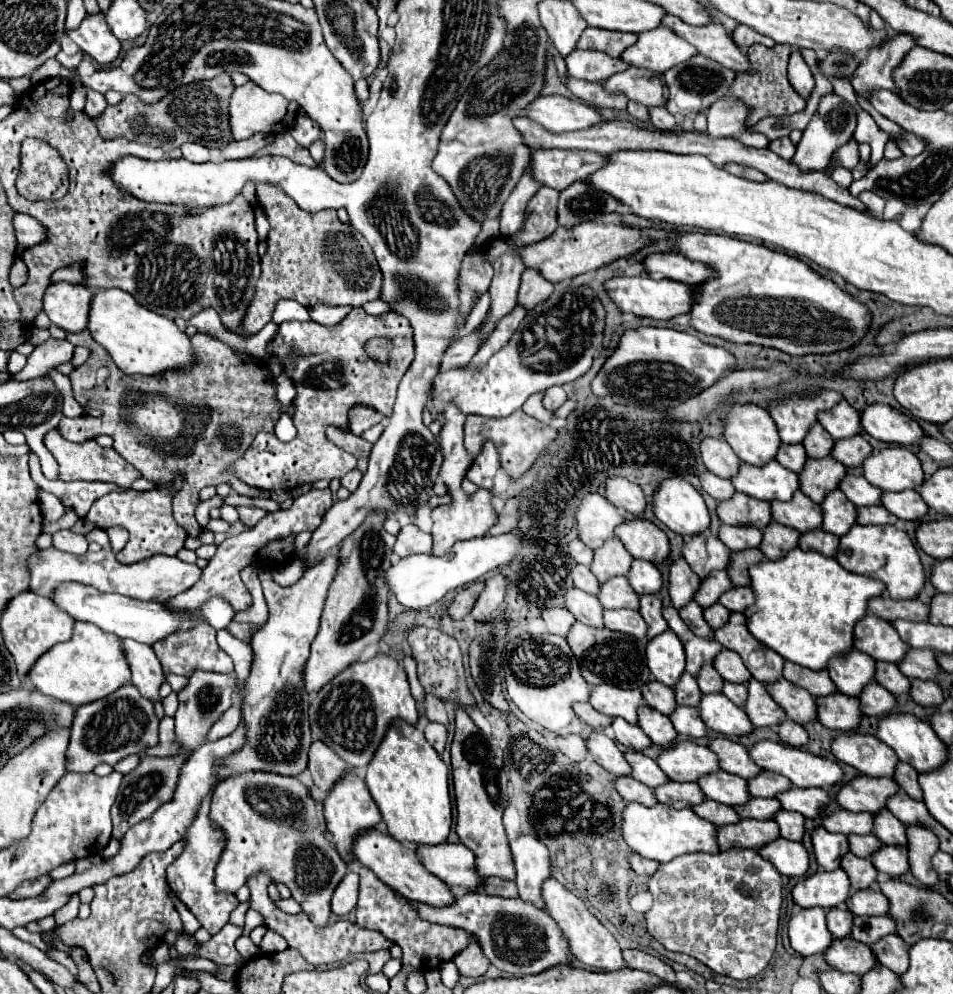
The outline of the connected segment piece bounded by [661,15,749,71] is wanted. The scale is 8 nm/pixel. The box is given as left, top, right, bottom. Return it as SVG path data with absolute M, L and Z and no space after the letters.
M665 15L661 21L663 27L675 31L675 35L689 41L701 55L729 67L731 71L749 71L747 55L733 43L731 35L717 23L707 25L687 25L673 15Z

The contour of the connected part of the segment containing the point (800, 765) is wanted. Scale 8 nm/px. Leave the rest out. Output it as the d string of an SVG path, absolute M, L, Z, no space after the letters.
M759 741L759 743L755 743L749 749L749 753L753 755L753 761L757 761L759 767L789 777L795 787L825 787L825 789L829 789L829 787L833 787L837 783L843 783L843 777L845 777L845 773L839 767L837 761L831 761L831 759L825 759L825 757L817 757L817 755L813 755L809 751L793 749L793 747L783 745L783 743Z

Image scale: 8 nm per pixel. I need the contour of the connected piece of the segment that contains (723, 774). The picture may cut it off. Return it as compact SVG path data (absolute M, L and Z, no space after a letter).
M715 771L713 775L699 779L697 783L707 795L707 799L713 799L723 805L745 805L751 799L747 779L727 771Z

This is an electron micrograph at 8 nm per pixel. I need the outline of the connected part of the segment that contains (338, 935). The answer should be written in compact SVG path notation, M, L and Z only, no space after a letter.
M259 871L259 873L255 873L255 875L251 875L251 877L247 879L245 885L247 885L249 891L251 891L251 901L249 901L249 905L251 905L251 909L259 911L259 913L265 917L265 925L267 925L271 931L279 933L279 935L289 943L289 947L297 949L311 965L321 967L321 965L329 965L329 963L339 963L339 961L343 961L343 959L347 959L347 957L351 957L351 955L361 955L361 953L367 953L367 951L389 949L389 947L393 945L393 943L387 941L381 933L369 931L369 929L361 929L361 927L357 927L357 925L351 923L351 921L339 921L339 923L335 923L333 927L327 925L327 927L319 929L319 927L313 927L313 923L309 921L309 917L307 917L305 913L299 913L299 915L287 915L287 913L283 913L283 911L271 901L271 897L269 897L269 893L267 893L267 887L271 885L271 881L273 881L273 879L271 879L265 871Z

